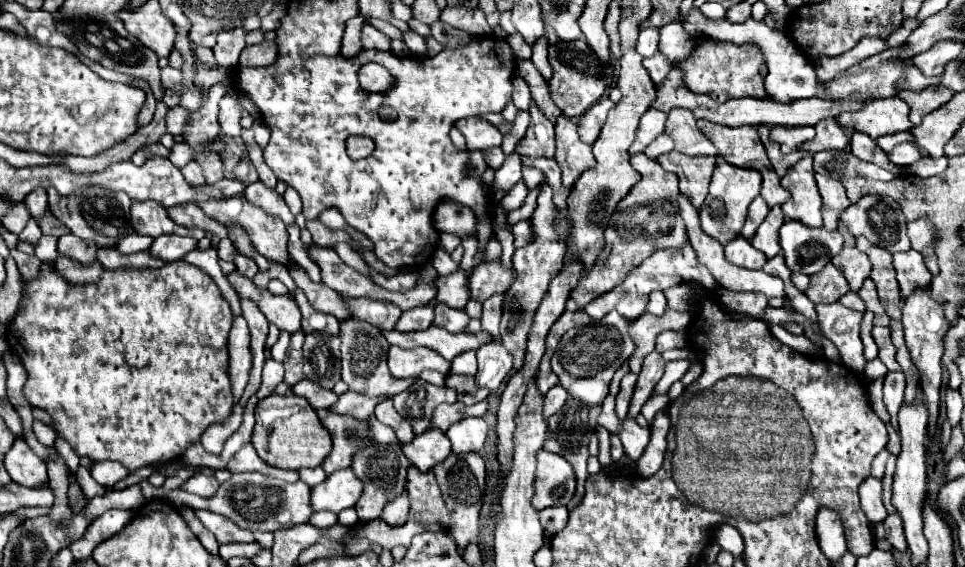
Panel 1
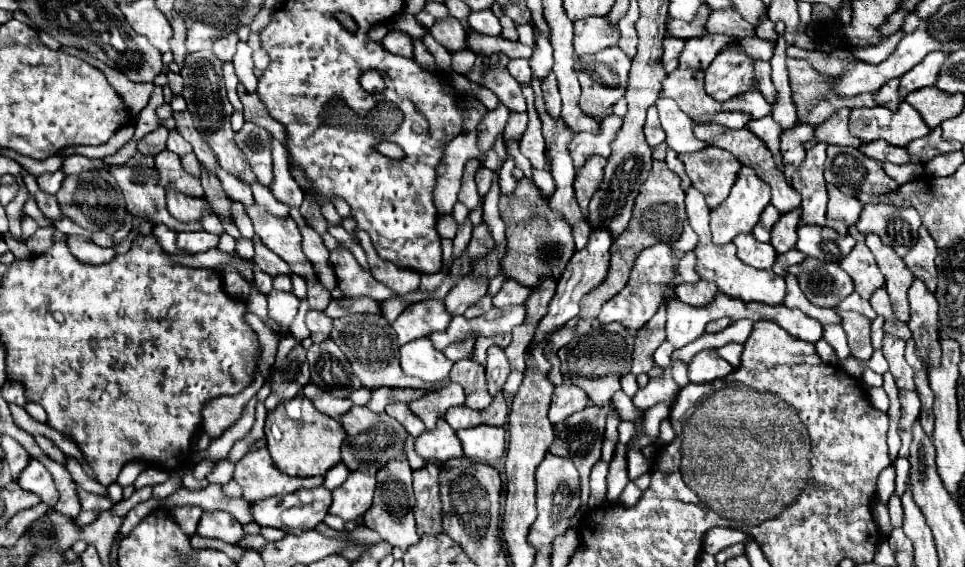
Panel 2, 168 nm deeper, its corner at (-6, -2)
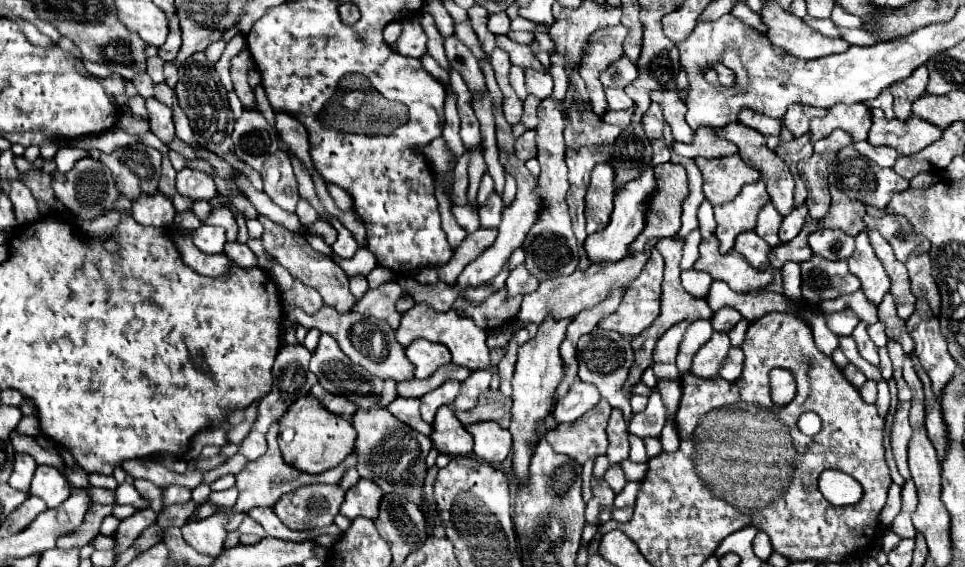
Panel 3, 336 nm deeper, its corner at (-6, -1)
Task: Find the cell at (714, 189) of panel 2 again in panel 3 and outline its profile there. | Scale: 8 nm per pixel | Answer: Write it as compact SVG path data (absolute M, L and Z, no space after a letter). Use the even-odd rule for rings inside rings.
M740 155L724 159L696 159L696 165L704 175L704 195L712 205L732 201L744 185L760 179L760 173L748 167Z

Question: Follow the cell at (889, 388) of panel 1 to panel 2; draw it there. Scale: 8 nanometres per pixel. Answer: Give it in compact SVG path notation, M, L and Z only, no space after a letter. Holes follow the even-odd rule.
M900 390L900 402L902 402L902 418L900 418L900 428L898 434L902 438L902 448L900 448L900 456L908 456L910 452L910 442L912 442L912 424L920 414L920 400L916 396L916 392L912 390Z

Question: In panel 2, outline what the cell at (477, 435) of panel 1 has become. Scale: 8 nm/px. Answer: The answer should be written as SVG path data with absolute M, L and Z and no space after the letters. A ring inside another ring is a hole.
M476 426L476 428L466 428L456 432L460 442L462 442L462 450L464 456L472 462L496 462L504 448L504 428L496 428L496 426Z

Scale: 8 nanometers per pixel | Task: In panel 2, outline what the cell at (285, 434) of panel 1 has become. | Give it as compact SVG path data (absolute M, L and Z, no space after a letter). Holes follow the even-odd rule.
M296 396L282 402L268 414L268 420L271 424L266 422L266 444L274 464L282 472L290 476L302 476L302 478L316 476L316 474L326 474L334 464L340 462L340 446L344 442L344 430L334 418L318 412L308 398ZM287 404L294 404L295 418L286 416Z

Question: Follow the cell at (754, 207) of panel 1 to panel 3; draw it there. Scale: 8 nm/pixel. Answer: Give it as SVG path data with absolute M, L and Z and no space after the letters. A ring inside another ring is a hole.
M766 203L762 207L762 211L758 213L758 225L756 225L756 233L772 247L780 245L780 239L778 239L778 229L780 229L780 223L782 223L782 215L774 209L772 203Z

